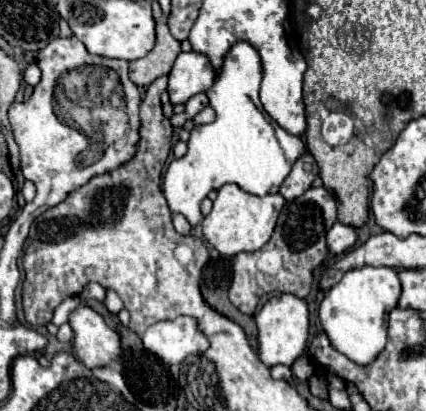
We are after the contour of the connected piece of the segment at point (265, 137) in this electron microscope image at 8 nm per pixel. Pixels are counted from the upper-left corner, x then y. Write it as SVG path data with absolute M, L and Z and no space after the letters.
M241 40L235 42L217 72L215 84L209 88L209 104L217 118L211 124L201 124L191 130L189 150L185 158L173 160L163 178L163 194L171 212L183 214L191 226L201 222L199 204L211 190L219 190L225 184L237 184L241 190L265 196L279 192L283 180L291 172L295 160L305 152L305 144L299 136L287 134L277 128L273 120L255 106L259 102L259 84L263 80L261 56L257 50Z

